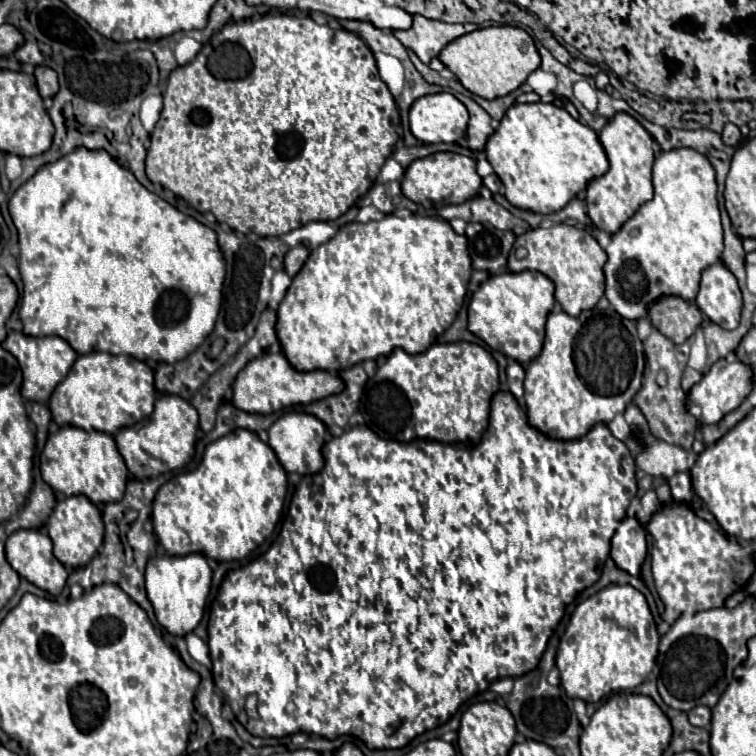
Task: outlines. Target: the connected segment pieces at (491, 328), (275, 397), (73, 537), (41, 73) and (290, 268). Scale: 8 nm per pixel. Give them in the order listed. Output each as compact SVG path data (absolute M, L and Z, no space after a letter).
M504 272L490 276L468 304L468 330L490 348L520 364L534 360L544 344L546 316L554 306L554 284L542 272Z
M262 354L256 360L250 360L236 376L232 384L232 404L244 412L258 412L270 414L290 404L308 404L316 402L324 396L336 394L344 388L342 380L336 374L326 370L312 370L312 372L298 372L290 366L284 354Z
M70 496L70 498L62 498L50 518L48 518L48 536L54 542L54 556L64 564L64 566L84 566L86 562L92 560L92 556L96 554L98 546L102 544L102 536L104 536L104 524L102 524L102 516L98 512L98 508L86 498L86 496Z
M36 66L36 84L38 84L38 90L40 90L40 96L46 98L46 96L52 96L58 92L58 78L56 78L56 72L48 66Z
M304 246L288 250L288 254L284 258L284 270L286 270L286 274L288 276L296 276L296 272L304 266L306 258L308 258L308 248L304 248Z

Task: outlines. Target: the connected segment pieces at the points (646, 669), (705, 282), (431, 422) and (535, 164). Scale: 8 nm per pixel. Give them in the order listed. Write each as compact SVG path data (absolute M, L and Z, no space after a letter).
M610 584L586 598L570 616L564 636L560 638L556 666L560 670L562 686L570 698L582 698L584 702L600 702L600 698L610 696L620 690L632 690L644 682L650 674L656 656L658 656L660 634L656 630L654 616L648 608L648 602L640 590L630 584Z
M722 262L708 266L702 272L700 292L694 304L718 326L734 330L740 322L742 310L742 294L736 276L732 276Z
M470 342L456 344L432 344L426 352L406 354L394 350L384 364L378 366L376 374L368 378L364 396L358 412L366 426L384 440L436 440L436 442L466 442L478 438L488 426L488 412L494 392L498 390L498 364L488 350Z
M544 102L514 104L486 142L484 152L504 184L508 202L516 208L540 214L558 212L584 190L592 178L608 170L608 160L596 132L574 120L564 108Z

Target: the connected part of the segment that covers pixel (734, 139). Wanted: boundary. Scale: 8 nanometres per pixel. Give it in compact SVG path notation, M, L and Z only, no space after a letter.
M726 124L724 126L724 132L722 132L722 140L724 140L724 144L728 144L728 146L738 146L738 142L740 142L740 130L738 130L738 126L736 124Z

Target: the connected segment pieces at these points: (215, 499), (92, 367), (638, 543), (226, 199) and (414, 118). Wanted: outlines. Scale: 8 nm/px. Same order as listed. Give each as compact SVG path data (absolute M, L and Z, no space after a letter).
M236 428L206 446L196 470L176 474L160 486L152 506L154 532L172 556L204 552L214 560L240 560L274 532L286 484L286 470L274 450L254 432Z
M90 352L78 356L68 376L56 386L50 398L50 412L58 426L76 426L114 434L118 428L134 426L152 414L156 400L154 372L142 360L132 356L112 356Z
M626 516L616 530L616 536L612 538L612 560L618 568L636 576L646 558L646 552L648 546L644 526L636 520L636 516Z
M280 12L264 14L258 20L240 20L226 24L220 32L212 36L208 44L208 54L204 54L202 48L190 64L178 66L170 74L168 88L164 92L164 108L160 112L160 120L154 132L150 134L152 146L146 156L146 174L152 182L162 184L176 196L190 202L198 212L212 212L218 222L226 222L230 228L238 232L254 232L258 236L282 236L306 222L330 222L346 214L354 206L354 202L372 188L384 160L392 154L398 142L398 124L400 114L396 100L378 76L372 50L356 34L346 32L342 28L332 30L326 24L316 24L310 16L290 16Z
M450 92L422 96L410 108L410 130L420 142L456 142L466 126L468 110Z

